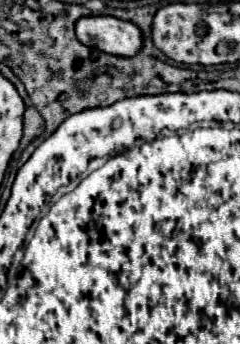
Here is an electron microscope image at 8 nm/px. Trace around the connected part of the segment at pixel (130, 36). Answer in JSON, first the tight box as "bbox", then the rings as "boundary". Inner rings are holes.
{"bbox":[75,16,141,56],"boundary":[[[83,16],[75,22],[77,40],[115,56],[133,56],[141,50],[141,30],[127,20],[113,16]]]}

